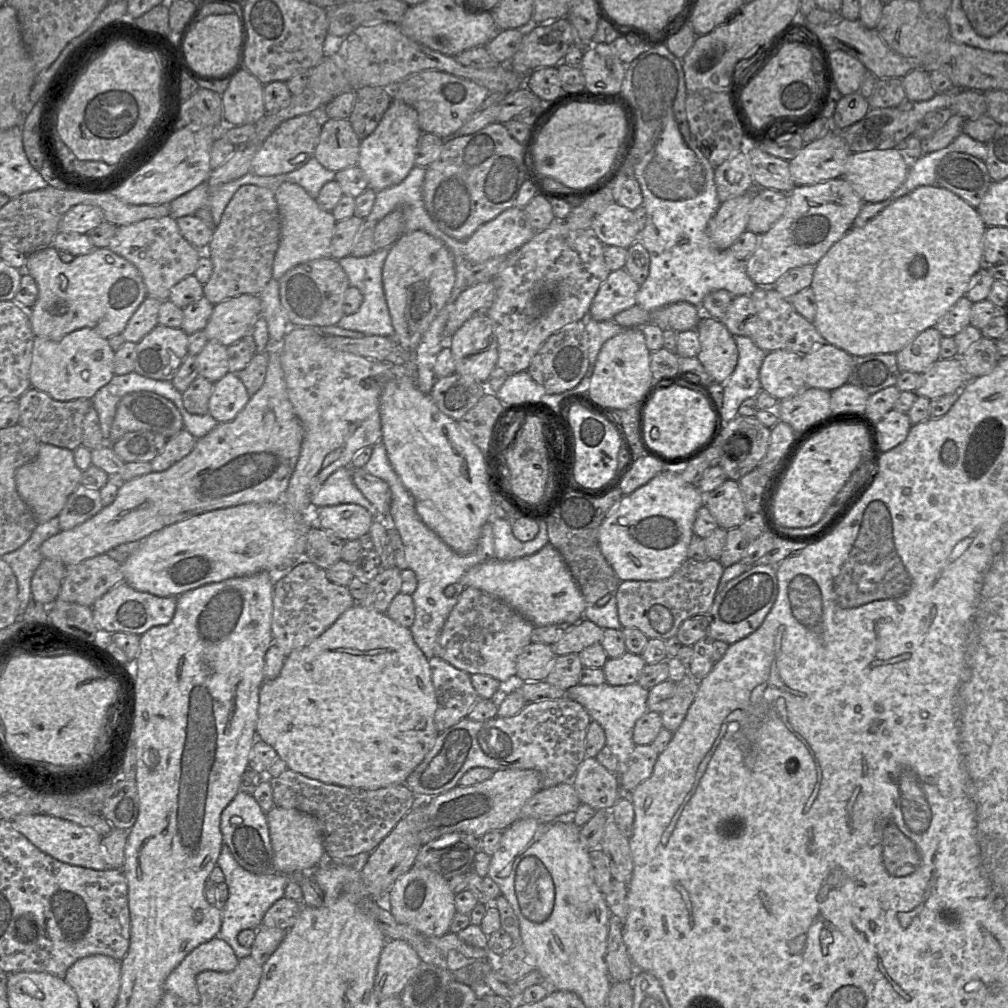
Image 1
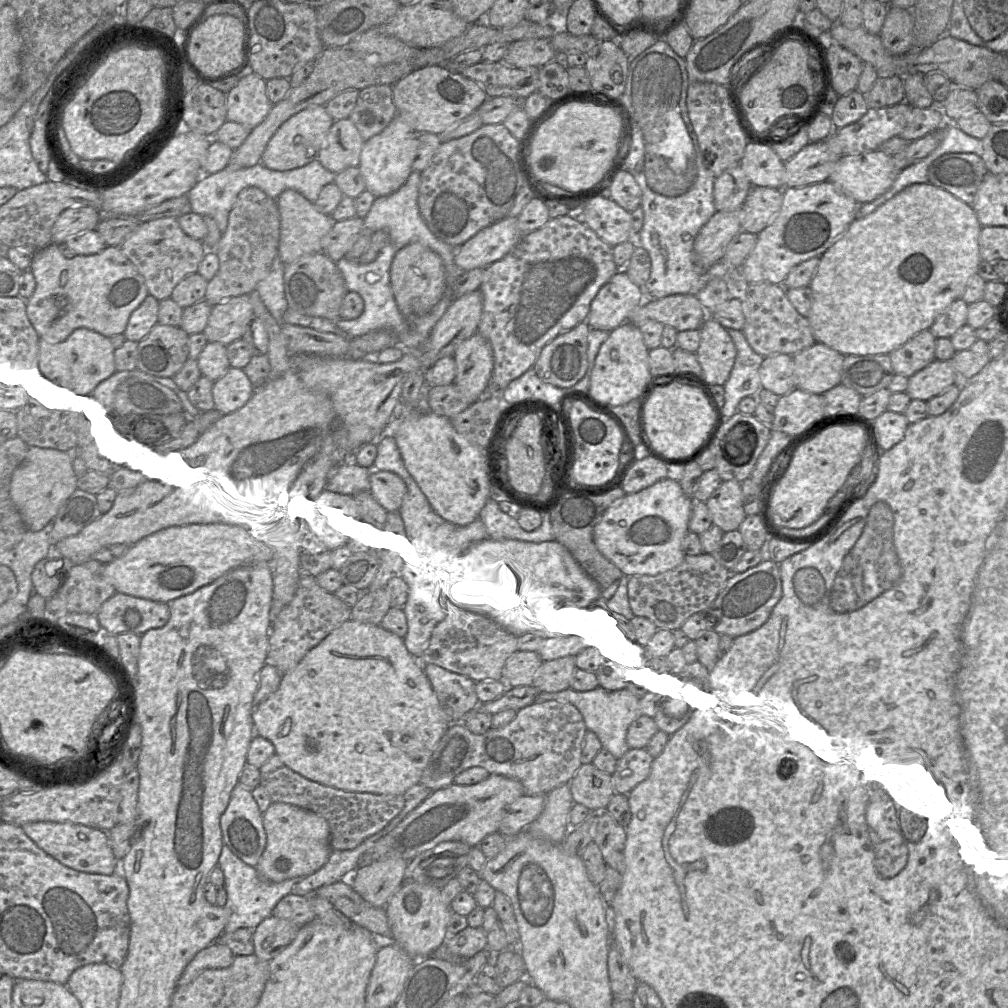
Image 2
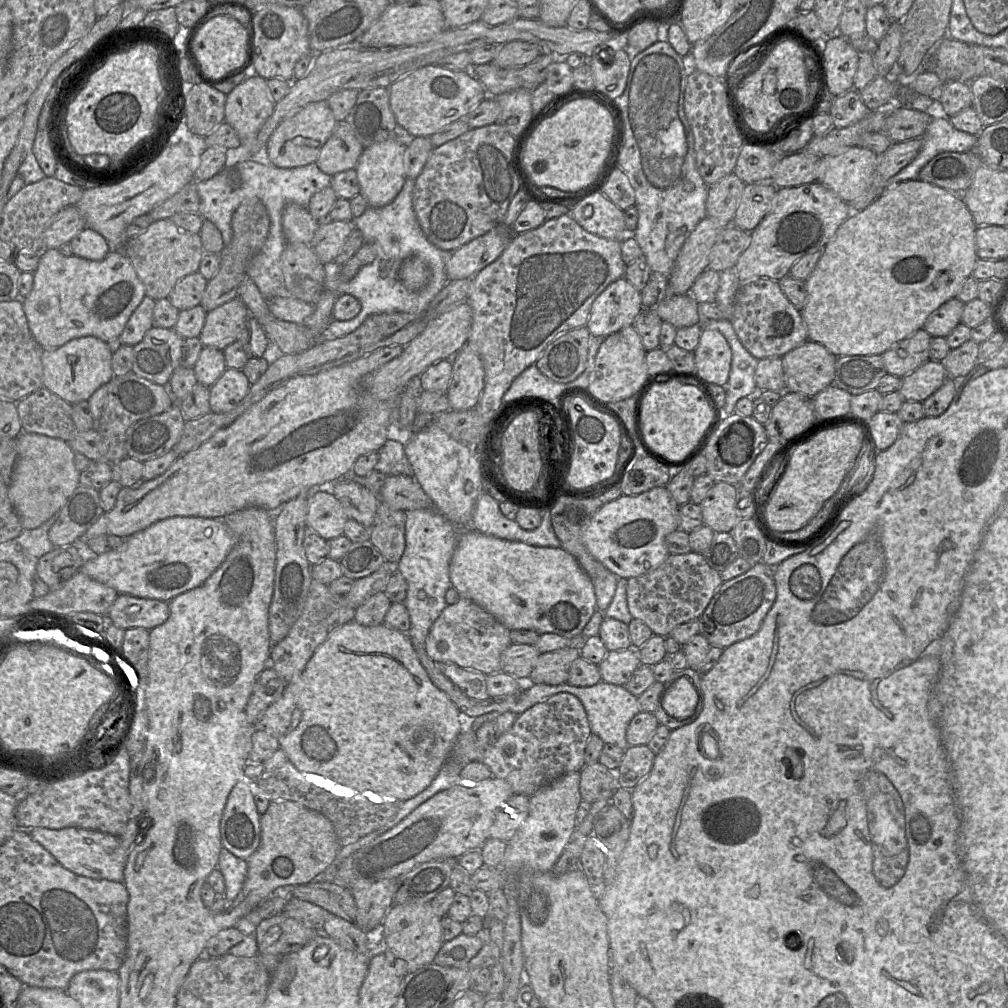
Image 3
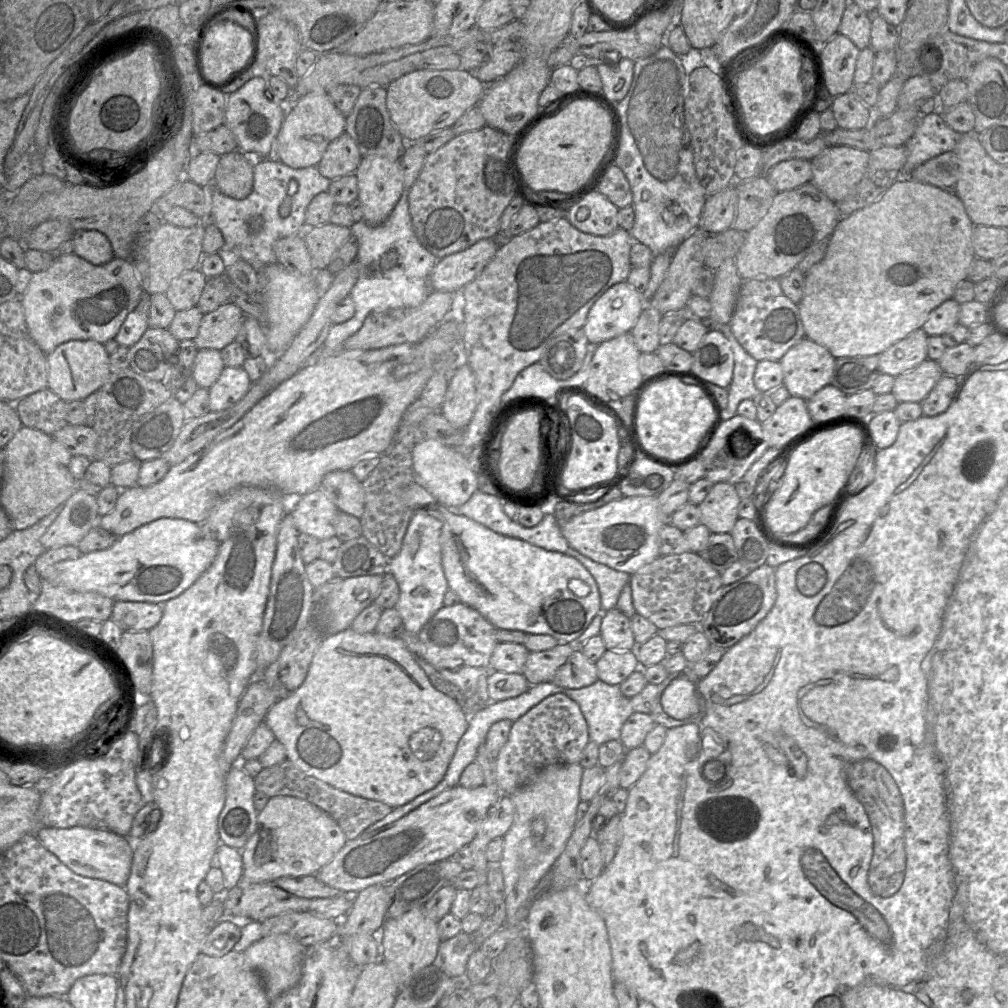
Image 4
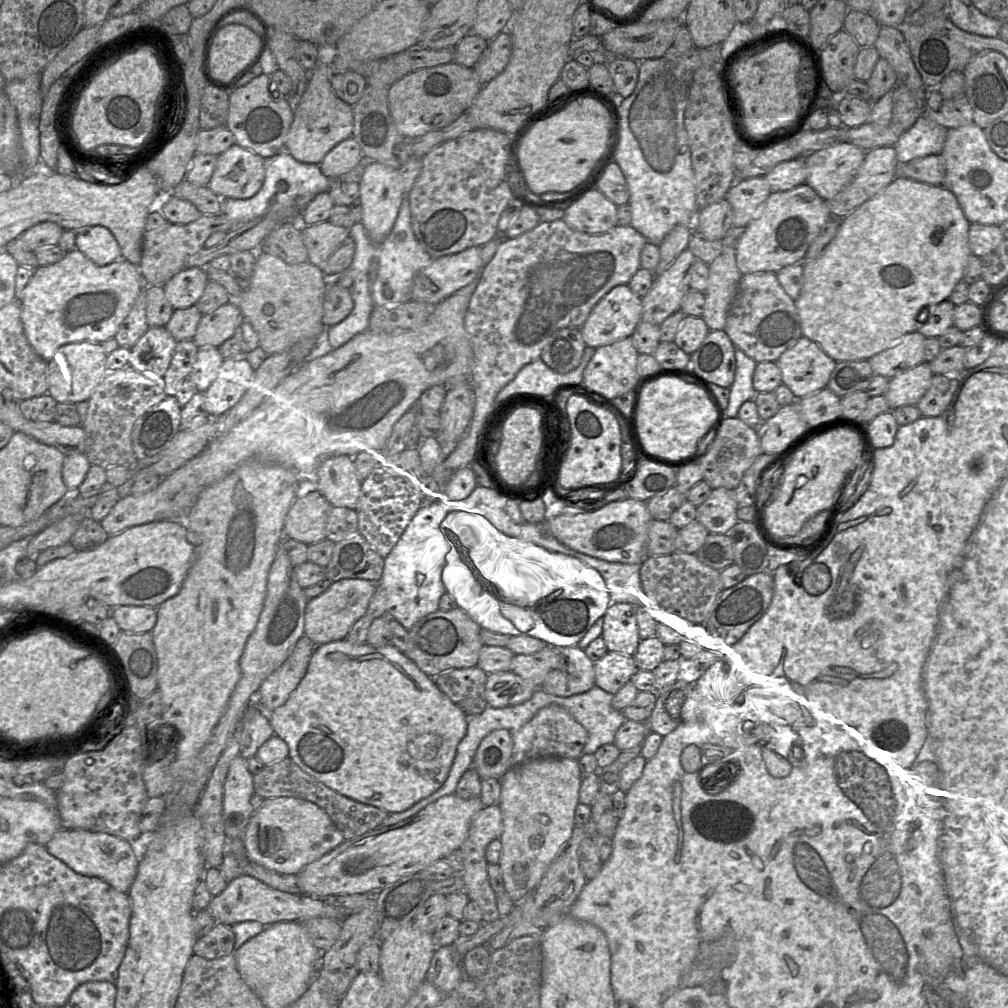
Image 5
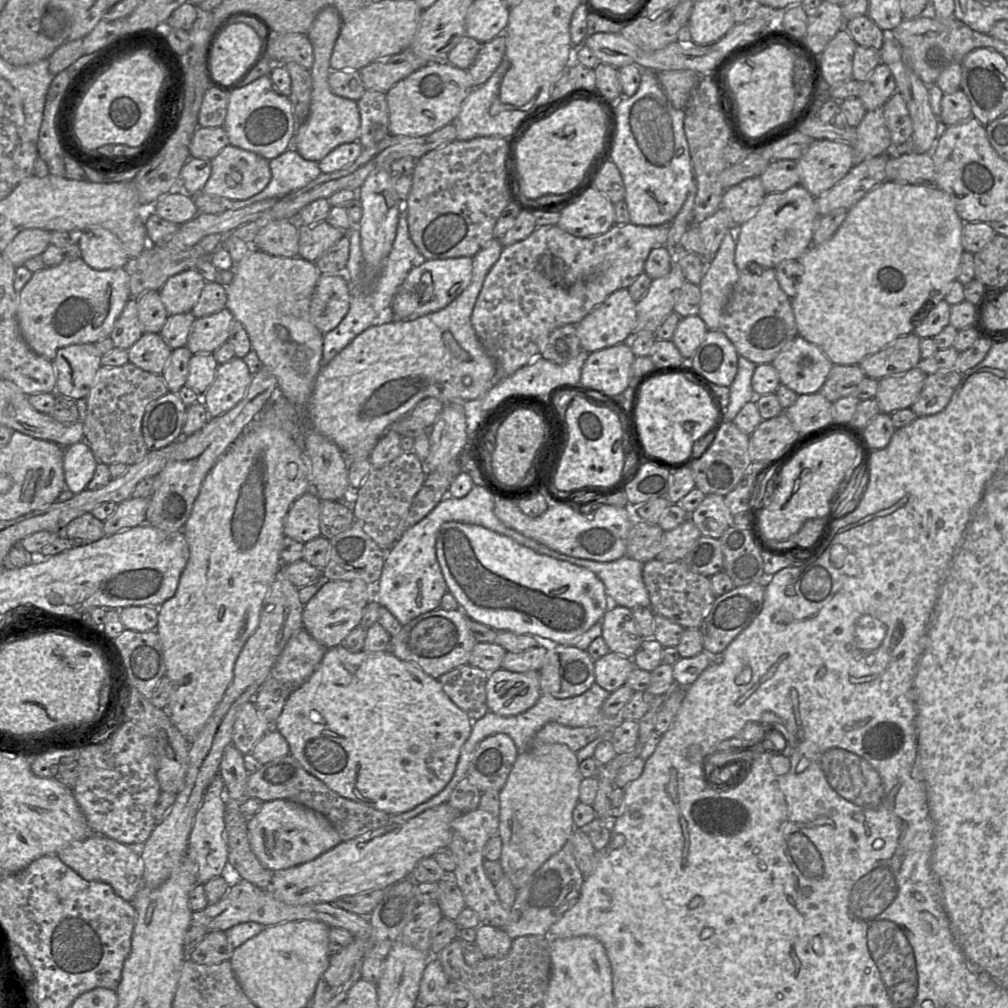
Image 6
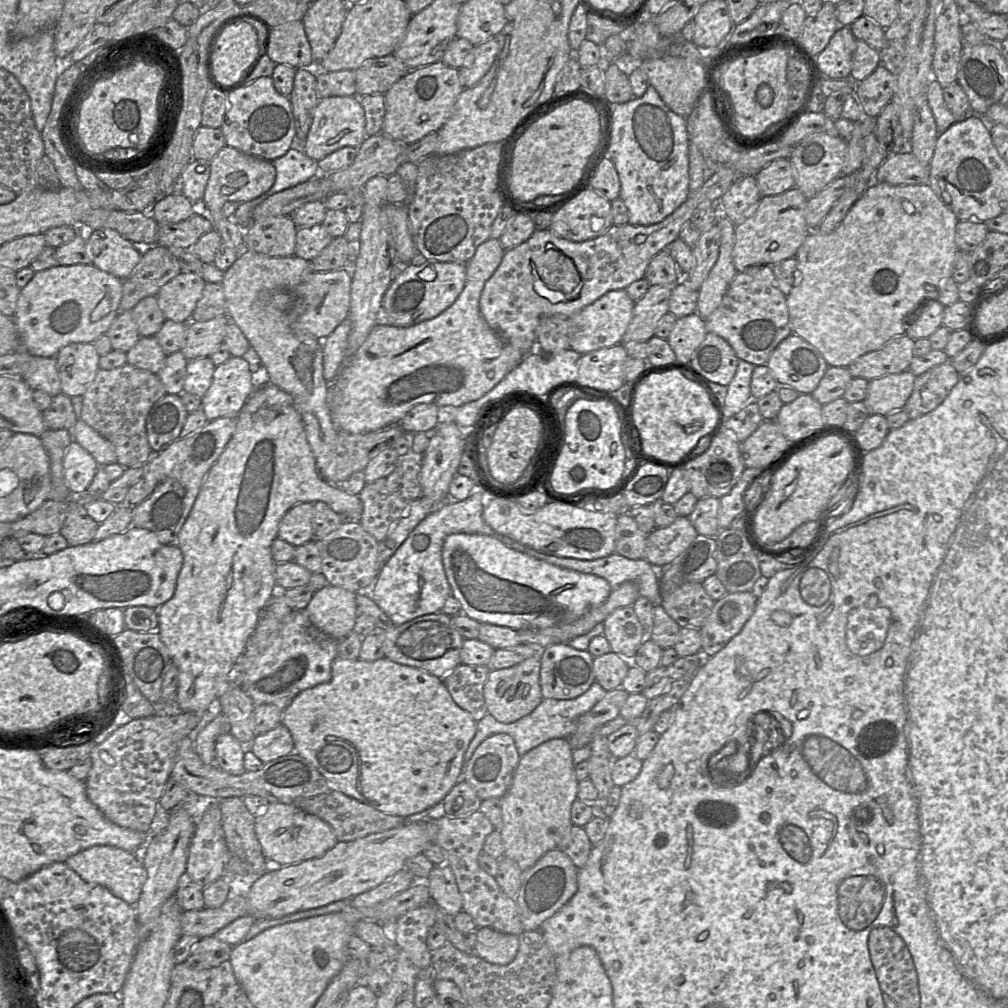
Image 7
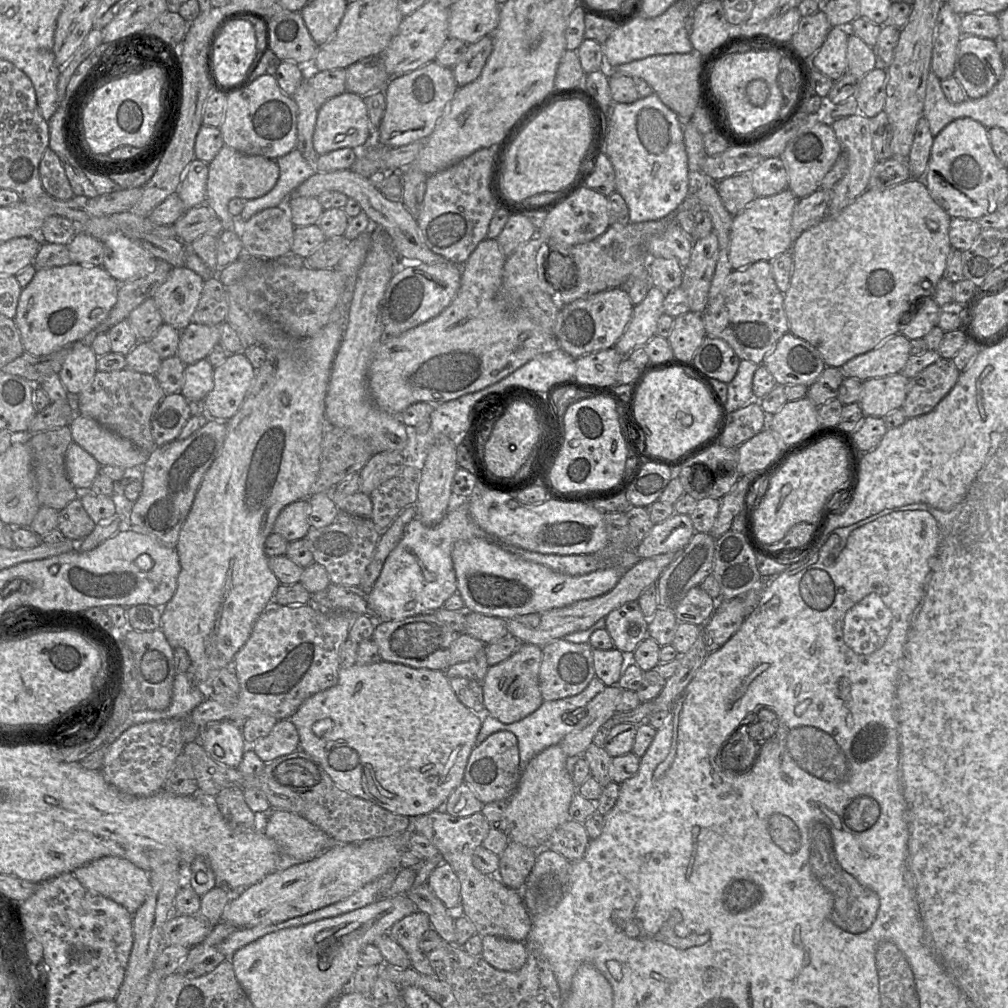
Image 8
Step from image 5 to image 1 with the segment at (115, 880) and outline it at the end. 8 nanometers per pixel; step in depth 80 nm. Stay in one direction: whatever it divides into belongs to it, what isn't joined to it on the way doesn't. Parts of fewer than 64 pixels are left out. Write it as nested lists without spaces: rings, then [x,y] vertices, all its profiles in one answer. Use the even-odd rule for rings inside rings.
[[[20,815],[12,819],[11,823],[16,831],[41,852],[60,862],[98,871],[109,869],[103,857],[102,836],[90,827],[48,815]]]

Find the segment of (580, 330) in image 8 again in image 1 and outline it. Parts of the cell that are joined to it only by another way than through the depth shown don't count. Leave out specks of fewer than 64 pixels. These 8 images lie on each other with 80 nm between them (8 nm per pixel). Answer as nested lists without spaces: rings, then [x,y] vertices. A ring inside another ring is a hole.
[[[625,268],[611,271],[596,292],[588,317],[597,321],[613,320],[616,314],[636,305],[639,287]]]

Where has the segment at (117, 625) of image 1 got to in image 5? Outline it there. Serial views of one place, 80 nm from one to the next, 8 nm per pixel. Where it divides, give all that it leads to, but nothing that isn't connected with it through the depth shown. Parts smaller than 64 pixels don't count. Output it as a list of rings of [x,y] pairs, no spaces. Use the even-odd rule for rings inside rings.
[[[118,606],[111,609],[121,631],[128,633],[151,632],[157,622],[157,608],[150,606]]]

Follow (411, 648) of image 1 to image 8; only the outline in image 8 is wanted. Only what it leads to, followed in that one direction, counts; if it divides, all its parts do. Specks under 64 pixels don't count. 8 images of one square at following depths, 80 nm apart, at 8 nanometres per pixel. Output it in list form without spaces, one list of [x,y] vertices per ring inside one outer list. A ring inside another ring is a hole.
[[[380,661],[371,665],[355,664],[349,668],[340,668],[337,684],[306,699],[289,719],[297,728],[299,749],[316,758],[339,788],[394,814],[414,819],[442,809],[449,795],[464,782],[465,767],[475,747],[483,715],[473,712],[458,700],[444,671],[412,668],[403,664]]]

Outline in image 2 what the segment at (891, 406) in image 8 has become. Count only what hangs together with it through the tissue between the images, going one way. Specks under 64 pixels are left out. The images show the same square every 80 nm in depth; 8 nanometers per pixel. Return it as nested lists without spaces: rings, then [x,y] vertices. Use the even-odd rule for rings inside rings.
[[[937,359],[908,379],[906,393],[911,400],[922,401],[929,401],[958,383],[952,363]]]

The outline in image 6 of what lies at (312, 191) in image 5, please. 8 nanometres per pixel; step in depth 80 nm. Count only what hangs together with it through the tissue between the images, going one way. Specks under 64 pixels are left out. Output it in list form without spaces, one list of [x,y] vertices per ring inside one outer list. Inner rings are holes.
[[[291,148],[269,160],[271,179],[258,194],[240,201],[229,201],[227,210],[239,210],[267,198],[281,198],[317,178],[321,171],[318,163],[304,159],[297,150]]]

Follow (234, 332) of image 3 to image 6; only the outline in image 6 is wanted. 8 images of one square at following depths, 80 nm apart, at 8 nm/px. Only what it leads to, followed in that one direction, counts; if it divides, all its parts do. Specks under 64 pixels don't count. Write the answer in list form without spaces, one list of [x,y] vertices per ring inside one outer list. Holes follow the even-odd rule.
[[[227,308],[196,318],[189,331],[187,349],[192,354],[213,353],[228,340],[234,321],[232,313]]]

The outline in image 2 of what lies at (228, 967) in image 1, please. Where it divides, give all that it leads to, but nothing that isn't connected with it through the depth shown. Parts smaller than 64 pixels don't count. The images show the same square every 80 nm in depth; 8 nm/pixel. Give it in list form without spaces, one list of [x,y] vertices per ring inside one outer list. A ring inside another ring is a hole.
[[[214,941],[200,950],[187,964],[178,980],[178,986],[191,983],[206,969],[229,967],[234,958],[235,955],[226,944]]]

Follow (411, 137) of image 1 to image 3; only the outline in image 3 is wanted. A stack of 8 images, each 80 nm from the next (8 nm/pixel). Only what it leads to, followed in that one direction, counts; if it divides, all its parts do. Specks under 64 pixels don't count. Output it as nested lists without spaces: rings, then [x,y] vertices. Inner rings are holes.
[[[392,137],[363,149],[355,170],[360,194],[366,198],[369,206],[384,206],[393,201],[400,192],[407,178],[404,168],[405,148],[406,142],[402,137]]]

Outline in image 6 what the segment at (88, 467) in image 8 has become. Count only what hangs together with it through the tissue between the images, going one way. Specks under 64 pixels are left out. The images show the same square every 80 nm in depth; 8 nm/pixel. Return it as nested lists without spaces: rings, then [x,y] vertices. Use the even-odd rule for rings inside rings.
[[[85,441],[66,447],[63,459],[65,489],[73,494],[86,490],[97,464],[97,459]]]

